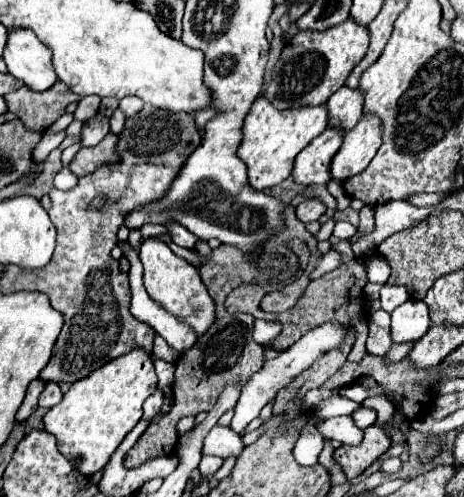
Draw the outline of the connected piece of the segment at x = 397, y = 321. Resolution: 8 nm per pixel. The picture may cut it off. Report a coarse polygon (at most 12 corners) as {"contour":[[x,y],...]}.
{"contour":[[409,299],[391,313],[393,343],[415,343],[431,327],[427,305]]}

